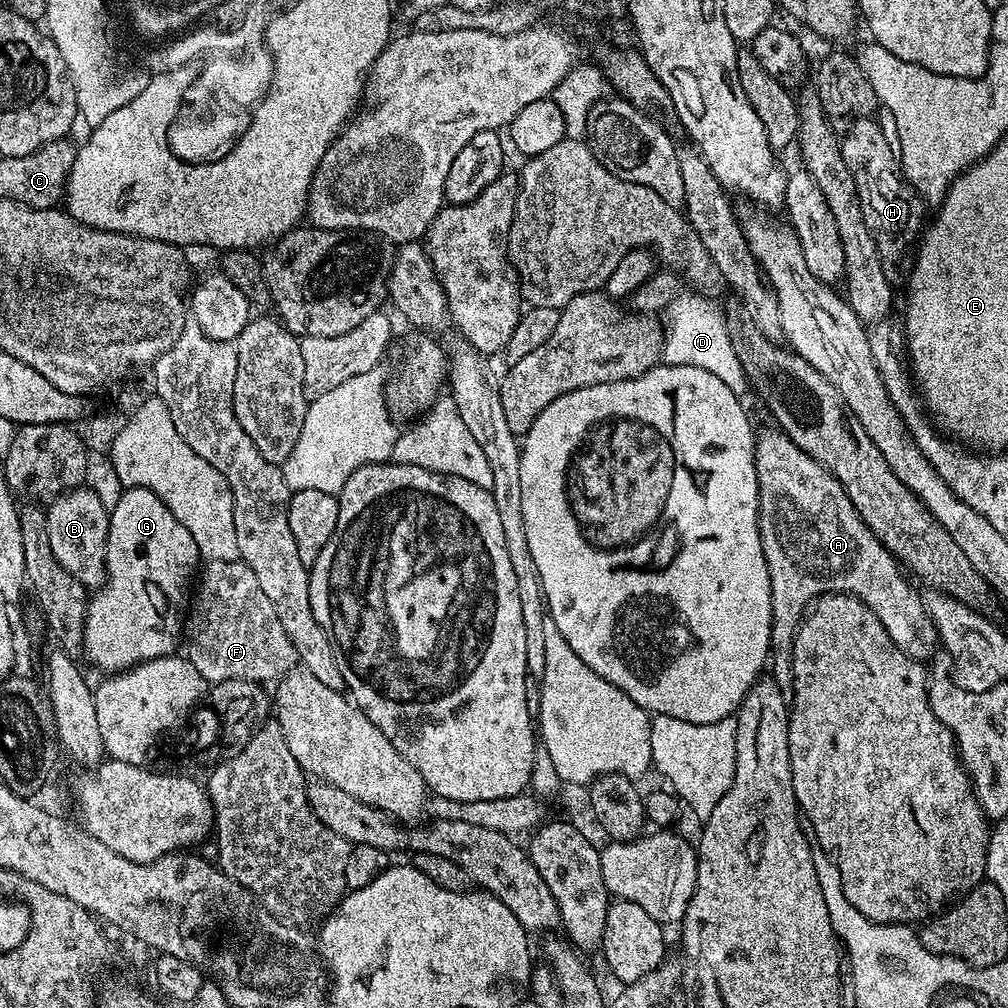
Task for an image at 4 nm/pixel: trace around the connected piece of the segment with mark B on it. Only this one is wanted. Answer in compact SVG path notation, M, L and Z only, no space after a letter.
M89 486L70 488L66 492L61 492L59 496L51 501L52 505L47 505L46 511L46 532L50 534L50 550L54 550L54 558L66 570L68 574L74 574L78 582L89 590L101 588L106 575L106 542L108 541L108 518L110 515L109 505L104 505L104 500Z

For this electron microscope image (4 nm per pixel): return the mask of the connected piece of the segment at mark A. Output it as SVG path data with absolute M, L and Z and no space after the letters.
M771 426L765 432L757 431L756 477L758 478L758 518L760 519L760 541L770 574L770 606L772 607L772 642L770 648L770 679L784 694L791 693L794 682L792 669L792 642L801 620L810 605L830 592L841 592L844 596L857 596L882 622L890 642L898 646L910 658L928 662L932 651L941 643L930 614L924 609L924 598L903 576L901 565L884 547L884 544L864 525L854 502L846 490L821 464L814 462L779 427Z

